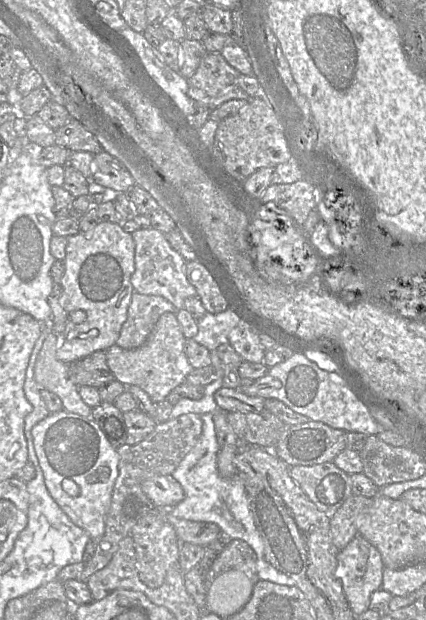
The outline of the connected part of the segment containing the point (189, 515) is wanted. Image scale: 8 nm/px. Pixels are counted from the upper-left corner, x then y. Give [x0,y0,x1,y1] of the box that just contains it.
[169,414,296,586]

